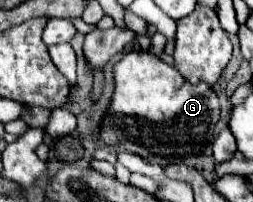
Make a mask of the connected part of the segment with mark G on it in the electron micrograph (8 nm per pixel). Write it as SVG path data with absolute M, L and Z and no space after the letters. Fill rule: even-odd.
M130 51L114 67L116 91L102 123L102 139L114 149L130 151L150 163L184 163L204 153L220 121L220 101L208 83L192 85L150 51Z

